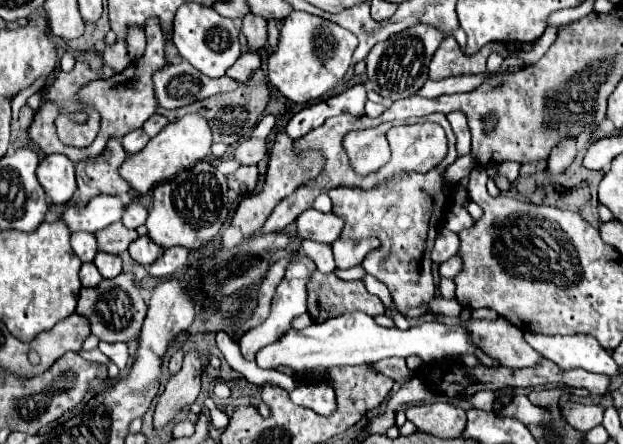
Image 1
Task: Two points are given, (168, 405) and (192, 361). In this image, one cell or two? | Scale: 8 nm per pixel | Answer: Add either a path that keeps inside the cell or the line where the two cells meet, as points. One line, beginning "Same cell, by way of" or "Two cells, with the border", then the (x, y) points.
Same cell, by way of (188, 382)

